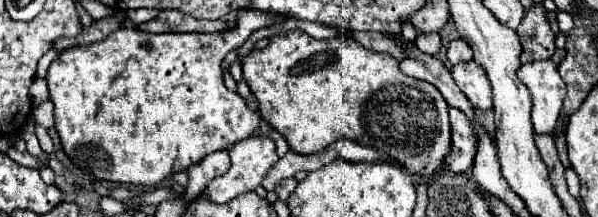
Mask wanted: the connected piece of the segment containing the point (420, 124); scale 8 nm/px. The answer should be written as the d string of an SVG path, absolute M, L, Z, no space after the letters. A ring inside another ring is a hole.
M301 29L273 35L263 51L251 51L245 57L243 79L257 97L261 117L287 139L293 151L299 151L301 155L313 155L339 139L349 139L385 153L391 161L401 165L405 173L421 183L441 171L445 155L451 151L449 105L439 89L427 81L405 75L389 53L369 51L351 35L313 39Z

